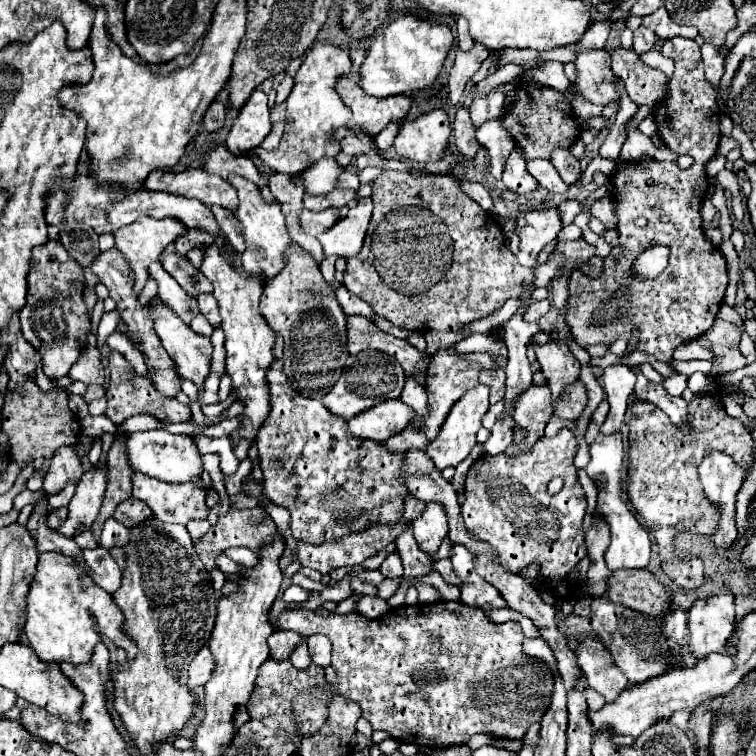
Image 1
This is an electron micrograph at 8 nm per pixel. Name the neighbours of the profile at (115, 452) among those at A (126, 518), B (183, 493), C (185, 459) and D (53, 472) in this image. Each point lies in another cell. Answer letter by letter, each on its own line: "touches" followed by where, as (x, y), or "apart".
A: touches (119, 502)
B: touches (131, 484)
C: touches (125, 454)
D: apart

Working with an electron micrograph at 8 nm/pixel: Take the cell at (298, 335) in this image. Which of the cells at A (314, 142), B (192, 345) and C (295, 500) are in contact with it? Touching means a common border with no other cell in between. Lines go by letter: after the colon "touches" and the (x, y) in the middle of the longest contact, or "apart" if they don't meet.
A: apart
B: apart
C: touches (295, 390)

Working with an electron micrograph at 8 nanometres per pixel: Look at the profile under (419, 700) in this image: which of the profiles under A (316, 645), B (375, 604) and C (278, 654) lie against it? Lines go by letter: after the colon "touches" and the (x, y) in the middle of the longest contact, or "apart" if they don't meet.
A: touches (329, 641)
B: touches (372, 618)
C: touches (291, 630)

